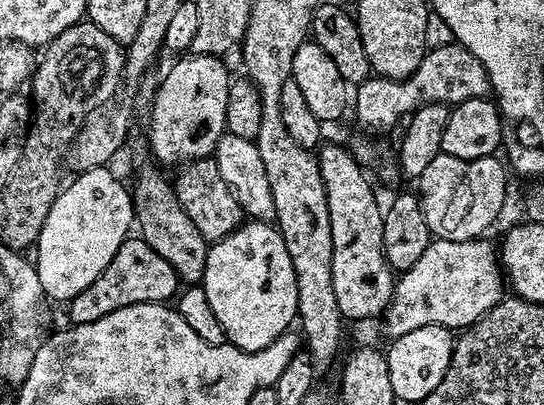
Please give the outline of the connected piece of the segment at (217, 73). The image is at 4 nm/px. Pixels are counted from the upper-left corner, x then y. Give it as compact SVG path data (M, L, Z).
M191 54L180 58L183 59L161 78L149 107L151 131L147 138L151 141L151 154L156 158L152 159L164 167L178 167L214 155L219 137L227 129L226 100L233 78L223 67L224 59L213 54Z

